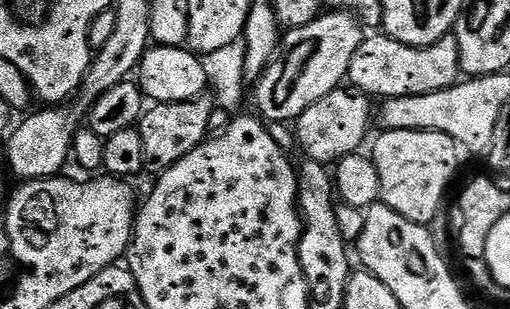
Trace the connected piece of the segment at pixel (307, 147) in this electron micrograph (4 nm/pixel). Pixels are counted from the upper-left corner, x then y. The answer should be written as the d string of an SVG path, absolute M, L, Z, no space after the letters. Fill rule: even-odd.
M337 89L320 98L314 105L308 105L308 109L292 123L298 147L306 154L305 158L312 163L334 165L344 156L355 154L370 131L370 123L372 127L370 103L371 96L357 89Z

